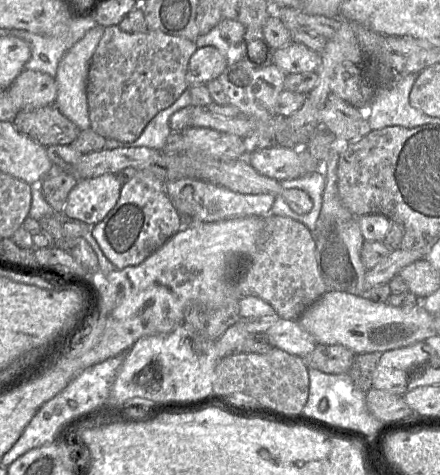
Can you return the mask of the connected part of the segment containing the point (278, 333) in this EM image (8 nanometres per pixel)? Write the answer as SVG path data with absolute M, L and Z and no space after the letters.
M279 319L266 334L274 348L303 358L318 344L296 320Z

